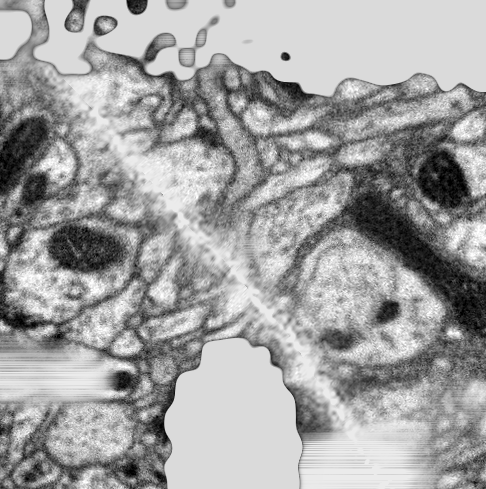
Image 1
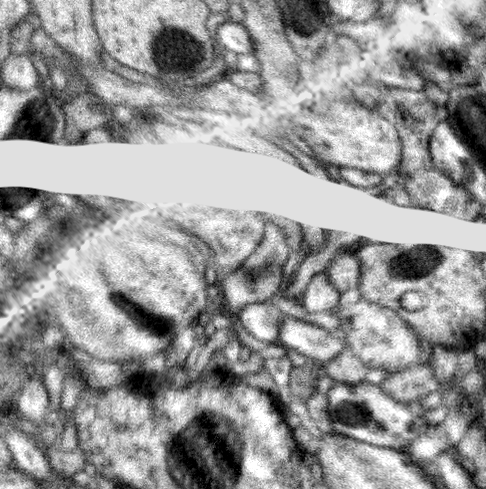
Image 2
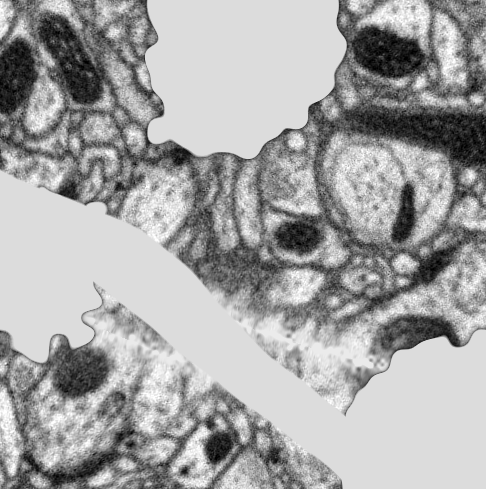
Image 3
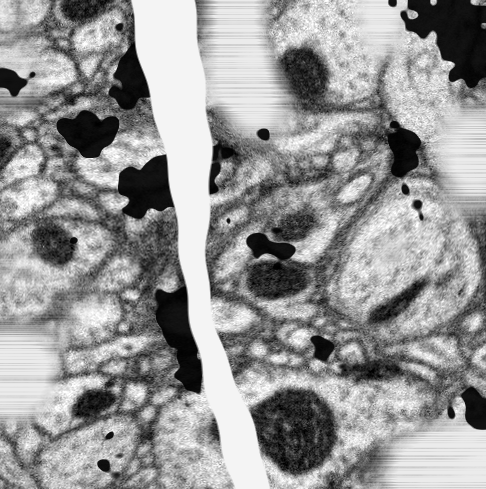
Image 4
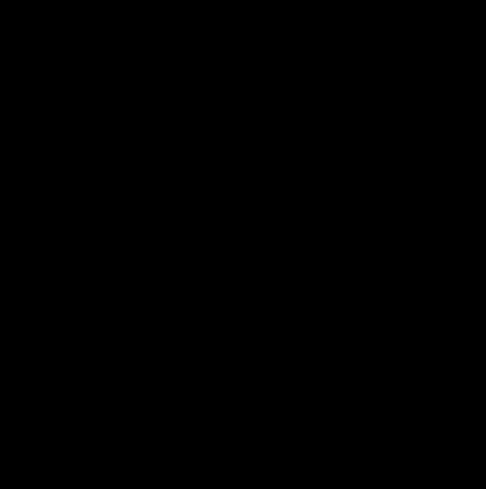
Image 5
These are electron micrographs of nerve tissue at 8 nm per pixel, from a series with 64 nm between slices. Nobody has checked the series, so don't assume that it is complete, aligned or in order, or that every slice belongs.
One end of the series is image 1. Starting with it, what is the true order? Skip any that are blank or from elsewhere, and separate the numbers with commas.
1, 2, 3, 4

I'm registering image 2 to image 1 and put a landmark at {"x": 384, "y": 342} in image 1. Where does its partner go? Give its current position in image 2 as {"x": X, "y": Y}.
{"x": 124, "y": 337}

